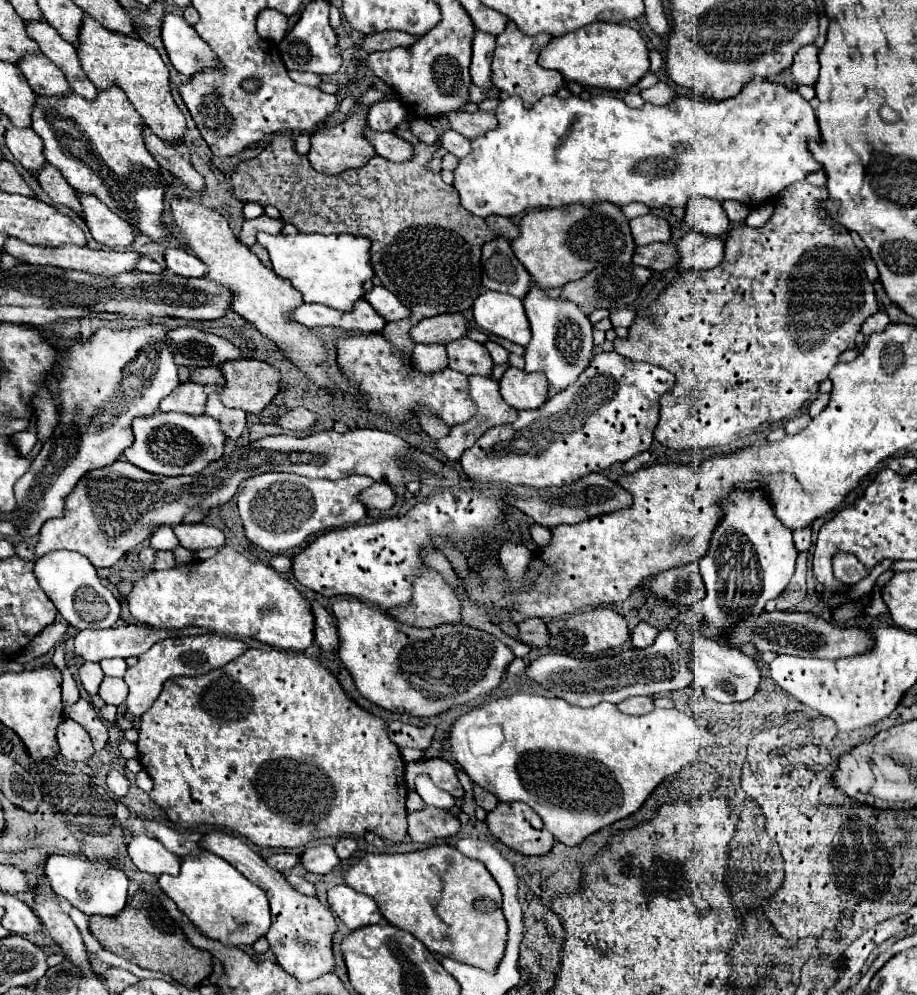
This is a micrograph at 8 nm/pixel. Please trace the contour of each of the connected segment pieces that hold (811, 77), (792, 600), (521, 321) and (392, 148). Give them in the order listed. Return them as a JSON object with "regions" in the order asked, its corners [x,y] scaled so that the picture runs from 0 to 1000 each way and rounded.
{"regions":[[[[888,45],[875,47],[862,67],[868,85],[888,85],[892,79],[892,49]]],[[[881,554],[870,558],[868,576],[864,578],[859,590],[853,594],[851,600],[835,606],[835,614],[859,614],[868,610],[879,600],[879,574],[881,574]]],[[[530,292],[517,303],[517,321],[521,329],[541,339],[574,349],[578,343],[578,325],[567,301],[554,294]]],[[[399,128],[397,136],[414,158],[421,158],[425,162],[443,162],[449,158],[447,144],[436,140],[432,134],[417,134],[417,132],[412,134],[412,132],[406,132],[403,128]]]]}

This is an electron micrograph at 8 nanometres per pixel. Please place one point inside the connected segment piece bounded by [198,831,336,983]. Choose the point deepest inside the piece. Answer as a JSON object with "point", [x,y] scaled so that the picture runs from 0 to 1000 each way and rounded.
{"point":[329,933]}

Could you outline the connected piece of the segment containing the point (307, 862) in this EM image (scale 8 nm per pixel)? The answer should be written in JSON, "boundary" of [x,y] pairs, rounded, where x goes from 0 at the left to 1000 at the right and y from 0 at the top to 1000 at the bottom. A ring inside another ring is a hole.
{"boundary":[[[349,847],[345,851],[334,853],[329,857],[329,863],[327,865],[334,871],[334,875],[347,877],[347,879],[356,879],[356,877],[360,877],[371,867],[371,861],[366,859],[366,855],[364,855],[362,849]]]}

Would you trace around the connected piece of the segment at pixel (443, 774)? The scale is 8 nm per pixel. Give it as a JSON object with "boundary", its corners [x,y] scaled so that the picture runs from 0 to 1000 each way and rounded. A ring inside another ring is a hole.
{"boundary":[[[467,763],[467,765],[456,765],[456,767],[449,767],[449,769],[443,769],[443,775],[441,775],[441,783],[445,787],[445,791],[451,791],[451,781],[458,779],[458,777],[465,777],[469,779],[469,783],[484,795],[489,795],[493,801],[497,801],[499,805],[504,803],[506,795],[504,795],[504,789],[497,781],[497,773],[484,765],[484,763]]]}

